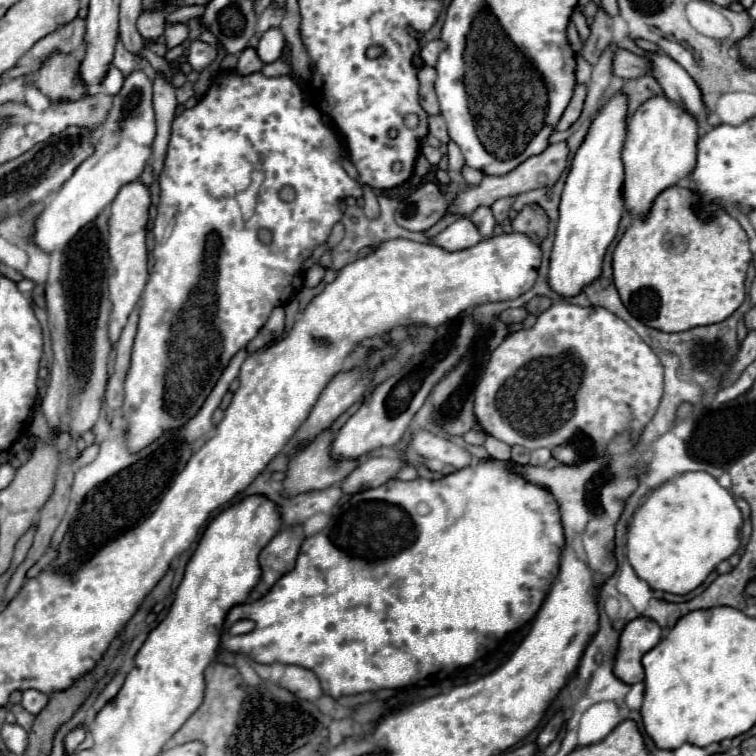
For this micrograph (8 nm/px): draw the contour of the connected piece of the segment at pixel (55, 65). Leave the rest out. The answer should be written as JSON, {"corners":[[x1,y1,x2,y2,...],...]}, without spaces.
{"corners":[[54,53,52,57,46,59,34,83,52,103,78,101,86,95,78,67,80,61,72,59,70,55]]}

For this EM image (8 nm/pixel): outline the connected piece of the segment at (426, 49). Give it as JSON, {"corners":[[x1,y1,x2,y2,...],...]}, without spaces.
{"corners":[[434,39,434,41,430,41,430,43,426,43,424,47,422,47,422,59,424,59,424,63,426,65,436,65,436,61,438,61,438,53,444,49,444,43,440,41,440,39]]}

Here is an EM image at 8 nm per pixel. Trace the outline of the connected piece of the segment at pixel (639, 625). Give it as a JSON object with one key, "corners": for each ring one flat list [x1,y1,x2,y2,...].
{"corners":[[636,617,630,621,622,635,614,663,614,675,628,685,640,683,644,679,642,655,658,645,662,639,662,629,654,619]]}

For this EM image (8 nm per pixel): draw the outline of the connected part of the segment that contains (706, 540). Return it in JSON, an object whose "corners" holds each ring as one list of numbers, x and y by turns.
{"corners":[[704,471,684,473,652,489,648,493,648,499,632,515,626,543,628,561,634,567,636,575,644,579,652,589,674,595,686,595,694,591,698,585,702,585,704,579,716,569,720,561,736,553,740,545,740,529,742,529,742,513,732,493,724,489,710,473]]}

